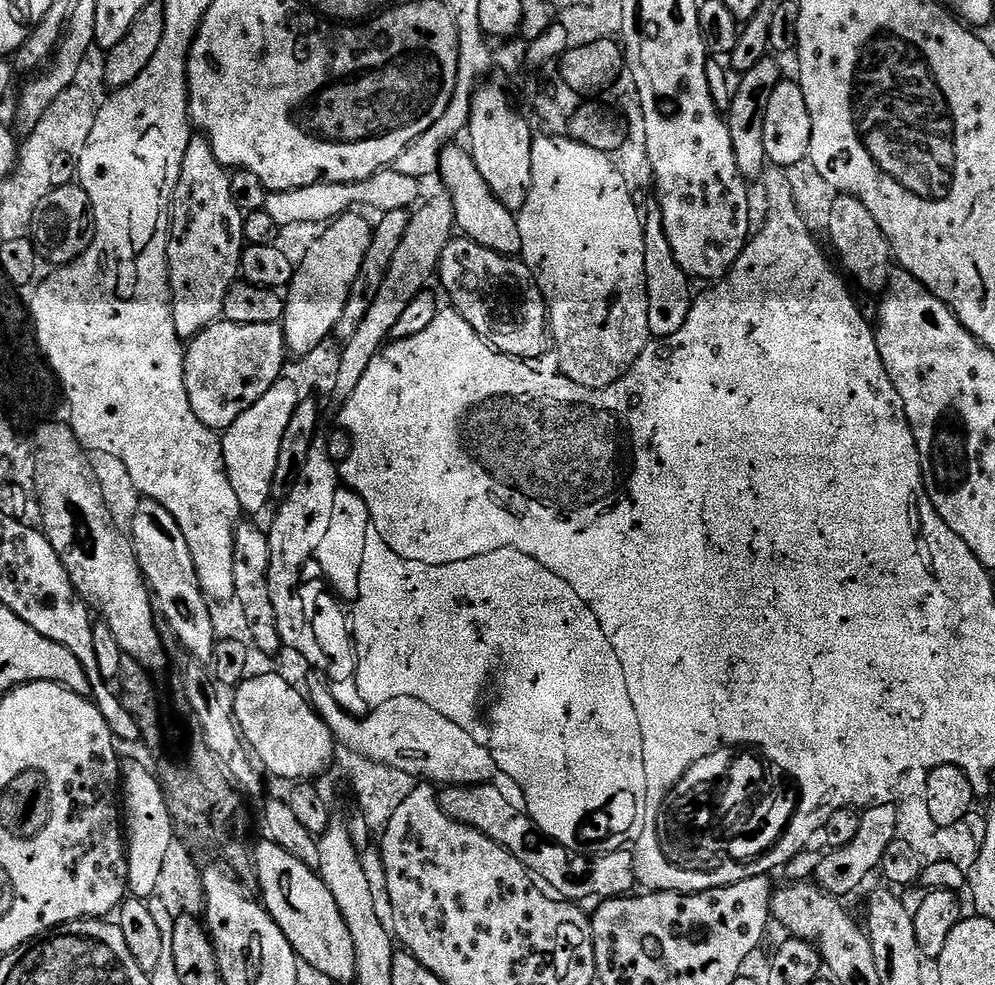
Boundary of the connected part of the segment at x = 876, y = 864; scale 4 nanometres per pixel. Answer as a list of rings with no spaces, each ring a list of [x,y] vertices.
[[[876,802],[861,815],[858,834],[854,842],[846,842],[846,846],[825,851],[825,856],[816,864],[815,884],[824,892],[837,898],[845,898],[856,892],[868,880],[872,871],[876,872],[883,862],[883,854],[894,842],[898,830],[898,810],[892,802]]]

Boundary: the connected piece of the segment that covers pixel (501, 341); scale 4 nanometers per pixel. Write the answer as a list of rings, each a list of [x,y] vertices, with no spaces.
[[[454,238],[442,250],[438,284],[439,280],[448,295],[447,303],[497,352],[536,362],[544,347],[549,347],[544,296],[523,259],[486,250],[467,238]]]

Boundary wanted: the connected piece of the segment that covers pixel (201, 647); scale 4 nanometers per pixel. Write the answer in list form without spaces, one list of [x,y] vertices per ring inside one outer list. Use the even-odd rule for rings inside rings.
[[[141,499],[130,525],[130,542],[140,570],[175,633],[180,645],[198,662],[211,661],[217,637],[211,620],[211,605],[200,588],[193,555],[178,522],[158,502]]]

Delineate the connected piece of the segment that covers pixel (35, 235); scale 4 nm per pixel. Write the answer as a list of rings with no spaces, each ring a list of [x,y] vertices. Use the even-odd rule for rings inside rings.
[[[75,183],[51,188],[49,193],[42,198],[37,209],[34,210],[30,239],[36,248],[37,257],[41,261],[49,260],[52,266],[63,266],[73,264],[91,246],[95,233],[96,220],[92,216],[92,203],[86,194],[86,190],[80,187],[79,183]]]

